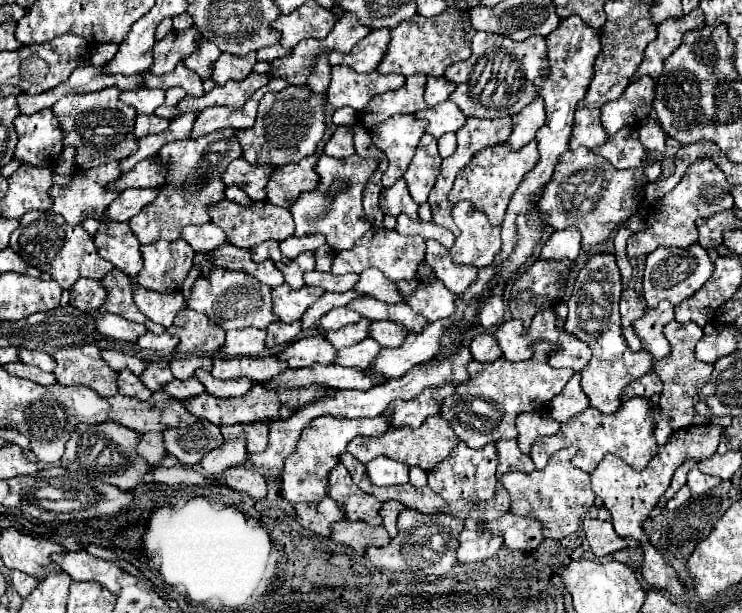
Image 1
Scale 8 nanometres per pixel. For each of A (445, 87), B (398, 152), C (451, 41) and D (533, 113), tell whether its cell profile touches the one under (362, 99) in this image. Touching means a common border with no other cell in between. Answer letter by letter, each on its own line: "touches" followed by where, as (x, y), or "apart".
A: apart
B: apart
C: touches (391, 73)
D: apart

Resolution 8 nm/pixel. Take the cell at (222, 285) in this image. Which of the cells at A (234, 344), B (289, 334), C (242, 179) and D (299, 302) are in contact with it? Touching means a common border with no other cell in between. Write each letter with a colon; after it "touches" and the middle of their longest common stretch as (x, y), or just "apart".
A: touches (245, 327)
B: touches (271, 323)
C: apart
D: touches (272, 306)

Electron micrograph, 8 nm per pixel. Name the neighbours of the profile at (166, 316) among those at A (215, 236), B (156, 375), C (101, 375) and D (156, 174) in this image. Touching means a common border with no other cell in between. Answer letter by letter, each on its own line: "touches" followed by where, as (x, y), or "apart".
A: apart
B: apart
C: apart
D: apart

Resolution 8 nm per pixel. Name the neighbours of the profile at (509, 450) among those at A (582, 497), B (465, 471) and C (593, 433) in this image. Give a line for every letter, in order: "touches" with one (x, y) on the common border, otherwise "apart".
A: touches (517, 471)
B: touches (497, 460)
C: touches (532, 460)

